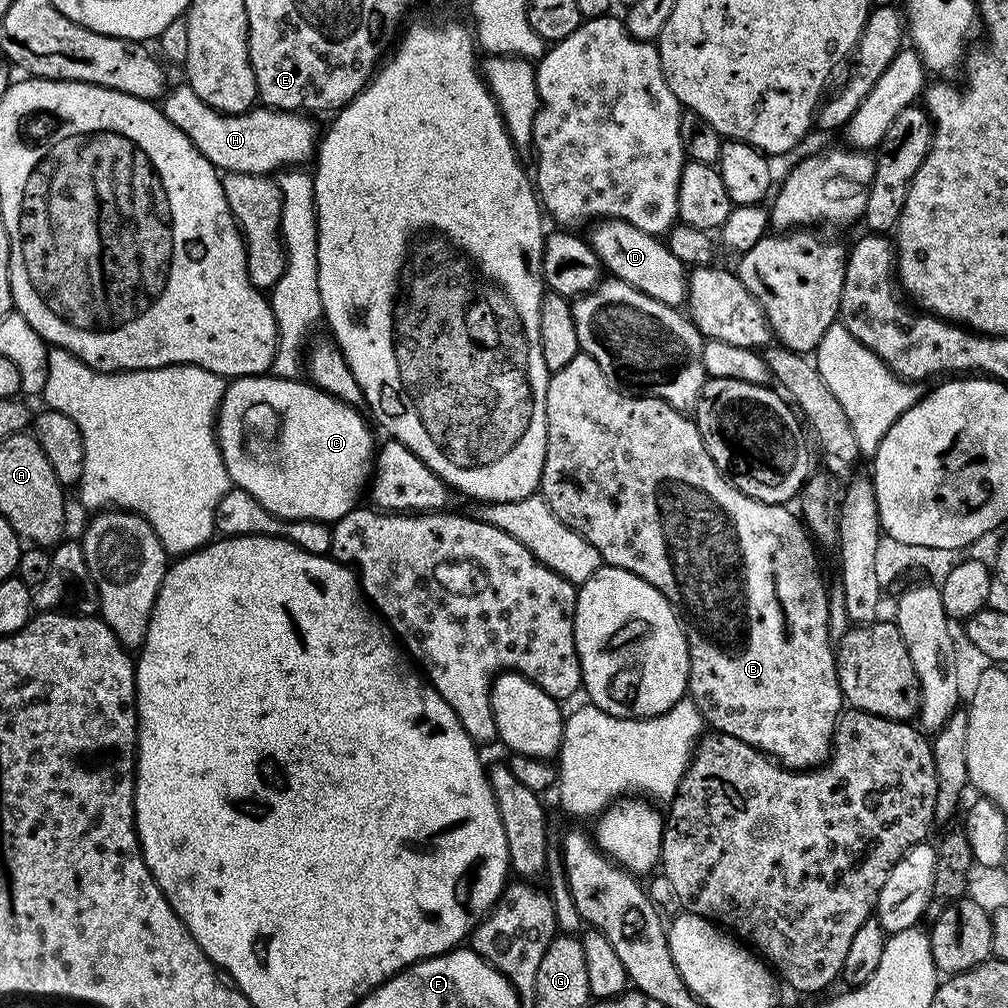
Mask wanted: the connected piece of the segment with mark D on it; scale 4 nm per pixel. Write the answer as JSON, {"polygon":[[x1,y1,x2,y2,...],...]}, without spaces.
{"polygon":[[603,219,595,221,591,225,592,233,587,233,586,239,591,244,592,249,598,254,601,265,606,269,609,277,626,282,634,286,642,294,654,298,663,304,680,306,685,303,688,291,688,281,686,279,686,265,674,254,670,254,667,243,661,237,646,234,646,230,638,230,638,226,630,226,630,222,625,220]]}

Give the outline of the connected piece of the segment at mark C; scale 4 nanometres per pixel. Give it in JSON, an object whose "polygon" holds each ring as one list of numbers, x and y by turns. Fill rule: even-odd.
{"polygon":[[261,374,233,379,224,389,215,427,229,481,246,490,267,512,284,520,340,520,357,507,356,499,363,488,365,491,374,463,369,421,356,412,359,411,353,405,344,404,300,378,283,380,280,376]]}

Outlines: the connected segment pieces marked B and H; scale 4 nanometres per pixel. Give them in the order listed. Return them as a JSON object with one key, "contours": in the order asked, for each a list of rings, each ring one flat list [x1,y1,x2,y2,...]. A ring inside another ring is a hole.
{"contours":[[[582,351,562,369,549,375,546,390,546,462,542,466,539,495,544,497,550,510,554,510,554,514,558,514,558,518,570,526,570,530,582,534,582,538,586,538,586,542,598,550,601,561,607,567,609,564,617,573,630,570,630,574,638,574,638,578,650,582,650,586,658,589,672,603,683,623,688,643,687,695,698,706,709,729,746,742,765,756,775,758,785,768,811,770,820,767,832,751,832,736,846,701,838,682,836,649,828,625,829,585,826,580,824,584,820,577,820,560,816,557,817,545,812,533,804,527,803,519,793,509,791,512,791,507,758,502,733,486,718,470,718,466,714,466,714,458,710,458,710,450,706,450,706,442,702,442,702,434,691,415,683,416,674,405,659,400,664,398,656,394,628,395,632,394,612,385,602,374,598,362]],[[174,88,163,97,164,117,174,122,174,126,178,126,178,130,194,142,197,150,217,170,266,176,279,173,285,166,304,166,307,160,309,163,315,157,318,128,316,132,316,124,312,121,315,119,307,115,267,106,256,106,247,112,235,114,219,112,202,102,192,88]]]}

